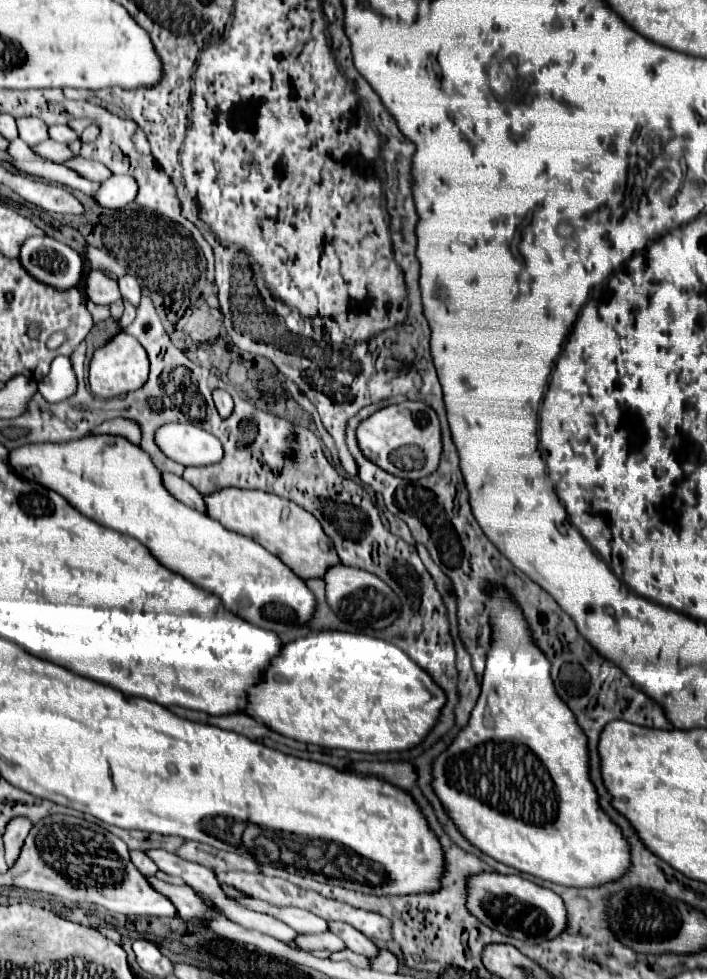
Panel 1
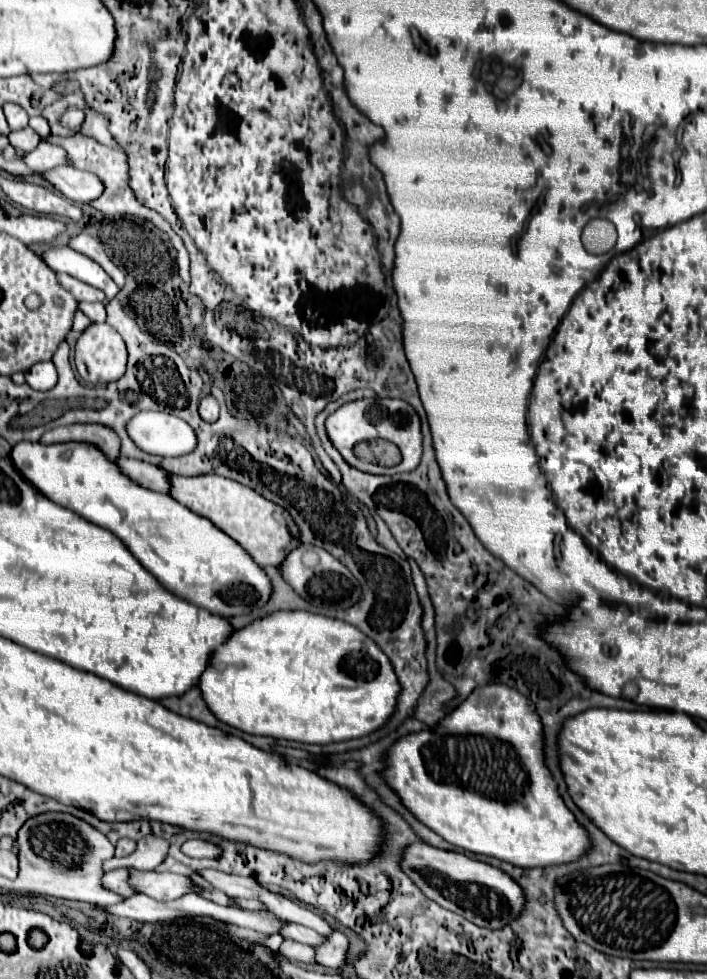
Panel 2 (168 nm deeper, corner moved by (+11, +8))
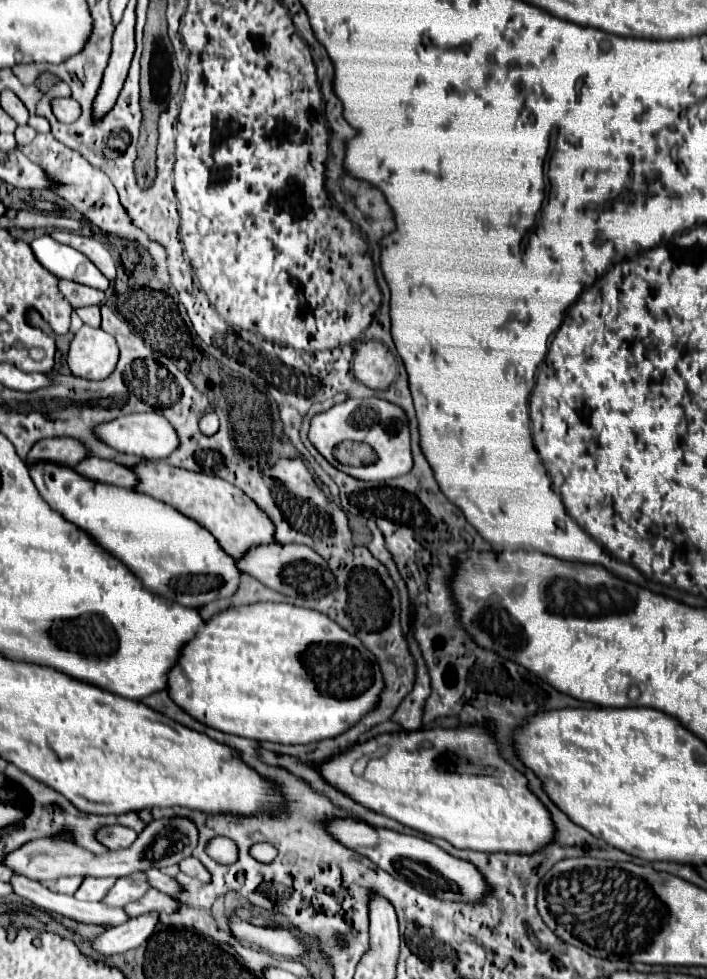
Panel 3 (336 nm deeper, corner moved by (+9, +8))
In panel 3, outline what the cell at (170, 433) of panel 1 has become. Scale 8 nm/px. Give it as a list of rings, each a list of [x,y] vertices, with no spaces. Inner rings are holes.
[[[149,412],[149,414],[129,414],[129,416],[119,416],[111,422],[103,422],[95,428],[95,436],[111,446],[117,452],[123,454],[133,454],[133,456],[141,456],[145,460],[161,460],[167,458],[179,444],[177,434],[173,430],[173,426],[157,412]]]

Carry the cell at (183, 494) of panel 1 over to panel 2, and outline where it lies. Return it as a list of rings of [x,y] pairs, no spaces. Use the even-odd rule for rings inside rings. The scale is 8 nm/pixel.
[[[117,458],[115,462],[123,474],[133,478],[141,486],[145,486],[153,492],[165,492],[165,494],[169,492],[169,486],[171,486],[169,474],[165,470],[161,470],[159,466],[141,462],[141,460],[131,460],[131,458]]]

